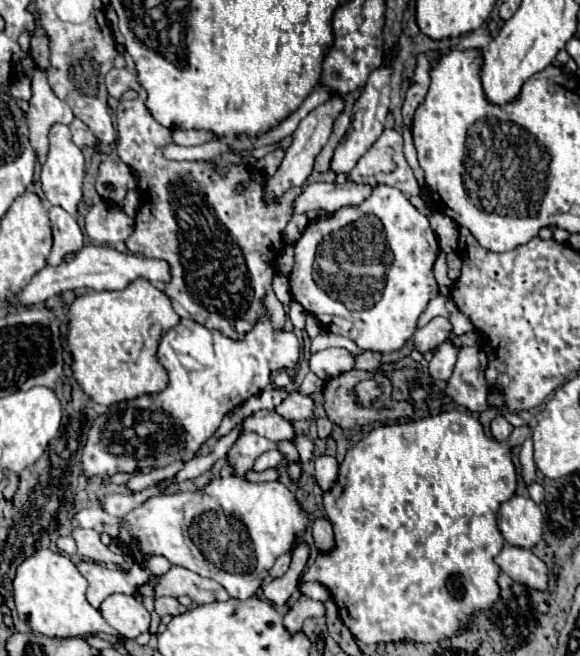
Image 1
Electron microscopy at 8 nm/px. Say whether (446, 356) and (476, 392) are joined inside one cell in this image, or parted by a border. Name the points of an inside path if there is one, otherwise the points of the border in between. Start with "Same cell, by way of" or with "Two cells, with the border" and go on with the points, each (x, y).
Two cells, with the border (447, 382), (449, 380), (449, 377), (451, 377), (451, 375), (453, 374), (453, 369), (455, 368), (457, 357), (459, 354), (459, 348)

